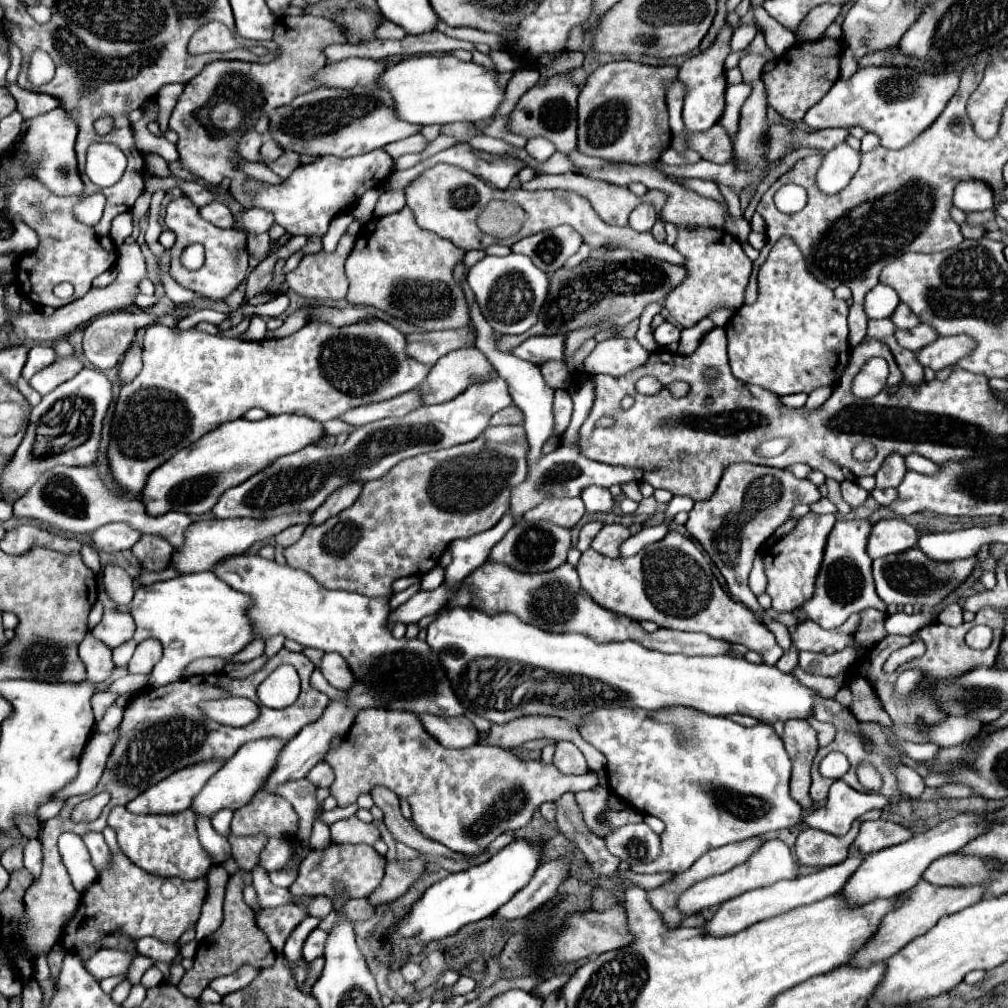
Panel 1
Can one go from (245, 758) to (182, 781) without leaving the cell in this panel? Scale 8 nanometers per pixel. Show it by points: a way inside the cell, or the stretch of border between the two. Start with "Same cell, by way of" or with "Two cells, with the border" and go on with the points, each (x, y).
Two cells, with the border (190, 808), (193, 798), (202, 790), (206, 781), (209, 781), (210, 777), (213, 777), (214, 773), (221, 769), (225, 762)

